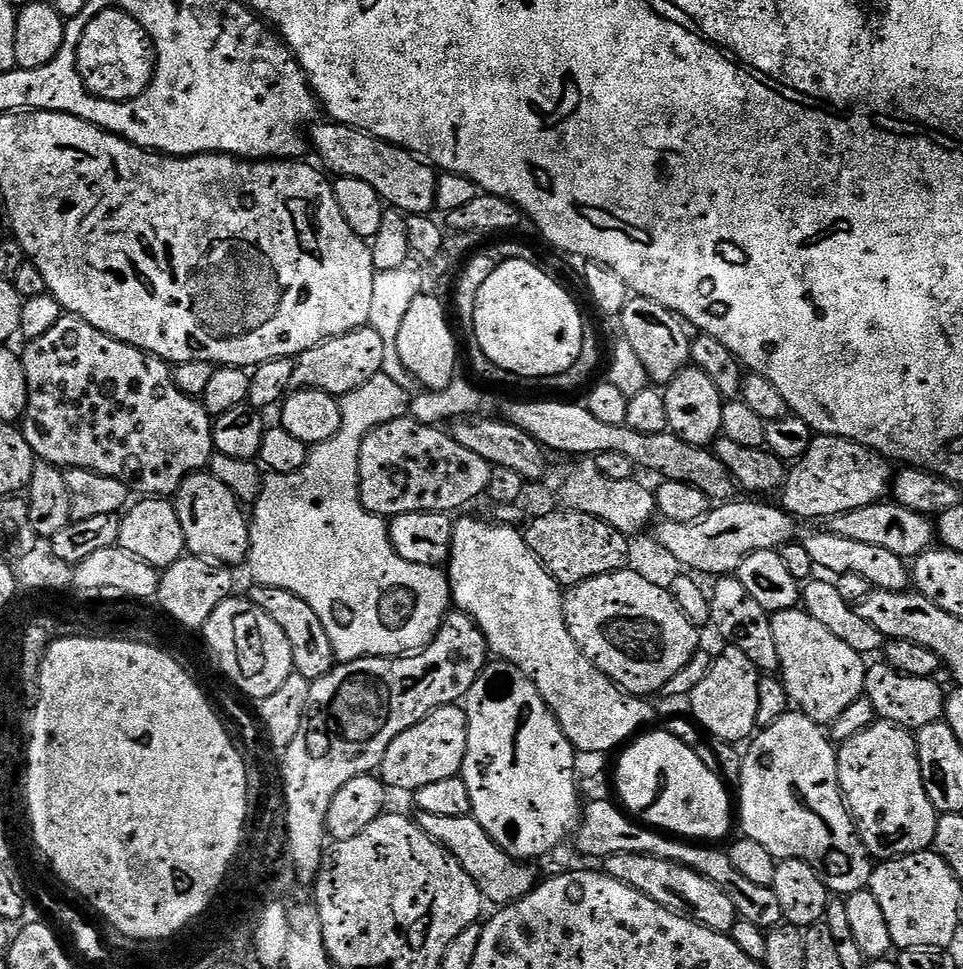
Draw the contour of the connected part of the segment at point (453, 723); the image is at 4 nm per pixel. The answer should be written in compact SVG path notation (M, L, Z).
M448 704L434 710L422 718L422 722L410 726L410 730L398 734L398 738L390 742L390 750L386 750L386 758L380 763L378 775L389 789L401 788L408 794L415 793L417 788L430 786L430 782L459 776L467 745L468 713L463 707Z

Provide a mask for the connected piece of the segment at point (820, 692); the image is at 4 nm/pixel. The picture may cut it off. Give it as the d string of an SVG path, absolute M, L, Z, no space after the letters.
M797 606L790 610L771 613L774 639L777 642L778 658L780 659L779 675L782 677L789 701L799 711L805 712L814 723L821 726L830 726L853 704L864 695L864 673L866 671L865 657L860 656L846 642L834 638L826 626L822 626L803 607Z

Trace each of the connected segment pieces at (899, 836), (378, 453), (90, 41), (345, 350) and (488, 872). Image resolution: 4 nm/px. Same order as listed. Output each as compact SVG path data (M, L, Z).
M887 722L872 724L862 730L862 734L854 734L854 738L839 745L836 761L844 803L852 813L852 819L856 822L856 833L860 835L869 856L883 862L915 852L927 852L933 847L938 813L926 794L916 749L916 737L909 729L899 728L898 725Z
M405 418L386 422L366 434L358 470L360 501L370 514L385 518L411 512L456 514L487 493L492 465L466 446L458 446L447 431L439 431L439 427Z
M108 8L96 15L80 36L76 65L92 95L108 101L133 100L146 91L152 80L156 48L139 20L118 8Z
M370 326L347 332L345 336L323 340L318 346L295 357L294 378L290 378L288 388L317 388L337 398L351 396L358 386L366 386L370 378L381 375L382 357L387 349L386 342L382 342L382 334Z
M416 812L415 822L421 830L427 834L434 842L438 842L455 858L474 878L474 886L478 886L480 895L492 906L503 906L512 903L513 900L522 898L531 888L535 888L538 883L538 875L531 863L516 860L510 854L506 854L482 830L482 826L472 816L462 818L450 818L439 814L426 814Z

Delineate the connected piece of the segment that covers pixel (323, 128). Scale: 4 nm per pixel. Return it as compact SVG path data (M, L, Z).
M327 123L311 125L310 144L311 147L312 144L316 147L317 154L324 159L323 167L329 173L336 172L337 177L353 176L362 178L362 182L370 182L370 186L374 186L374 190L378 190L378 194L384 199L385 205L397 212L426 216L436 208L438 172L429 161L406 148L399 148L397 144L379 140L369 132L345 124Z

